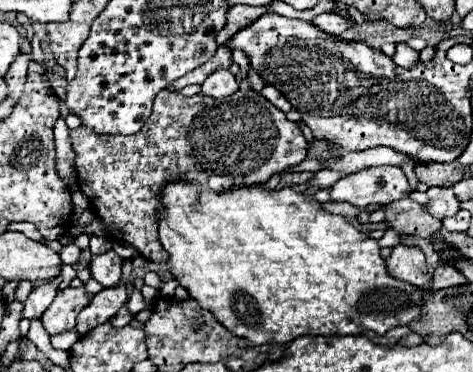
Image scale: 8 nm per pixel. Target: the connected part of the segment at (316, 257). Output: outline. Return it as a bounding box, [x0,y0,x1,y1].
[157,179,425,347]

